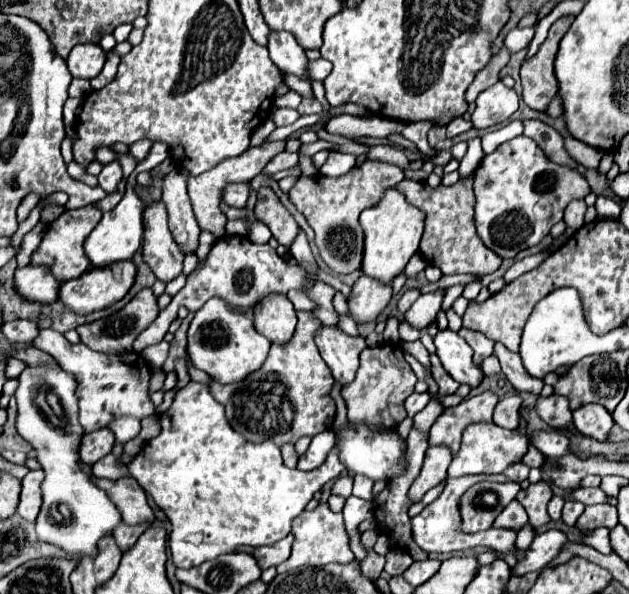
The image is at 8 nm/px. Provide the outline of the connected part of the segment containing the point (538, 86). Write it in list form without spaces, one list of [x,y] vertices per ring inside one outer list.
[[[574,16],[558,18],[548,32],[548,38],[540,46],[538,54],[522,64],[520,78],[522,78],[522,98],[532,110],[546,110],[548,102],[558,92],[558,80],[554,76],[554,58],[558,52],[558,44],[562,36],[568,32]]]

